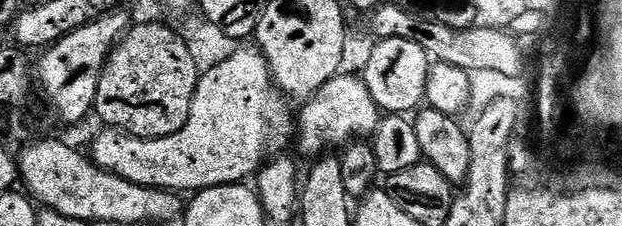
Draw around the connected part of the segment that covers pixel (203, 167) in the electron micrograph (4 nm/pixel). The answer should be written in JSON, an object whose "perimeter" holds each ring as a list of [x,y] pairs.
{"perimeter":[[[236,48],[229,59],[201,73],[190,116],[181,130],[165,138],[143,139],[125,134],[122,130],[101,129],[101,134],[93,140],[92,150],[90,149],[92,161],[106,172],[122,176],[134,184],[173,192],[199,192],[206,188],[230,186],[251,179],[269,159],[287,151],[284,149],[287,148],[288,137],[292,134],[292,118],[288,115],[289,99],[276,85],[263,54],[259,49],[251,49]]]}

